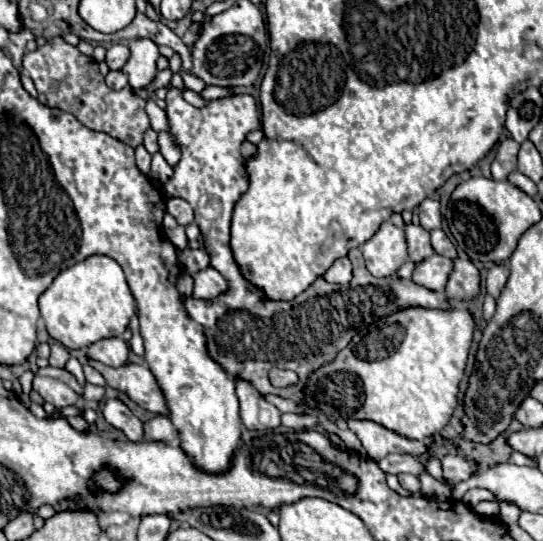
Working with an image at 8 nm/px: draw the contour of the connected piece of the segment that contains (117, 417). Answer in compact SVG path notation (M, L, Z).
M107 400L105 408L103 408L103 416L109 424L113 424L115 428L123 430L125 436L131 442L141 442L145 432L143 432L143 422L119 400Z

